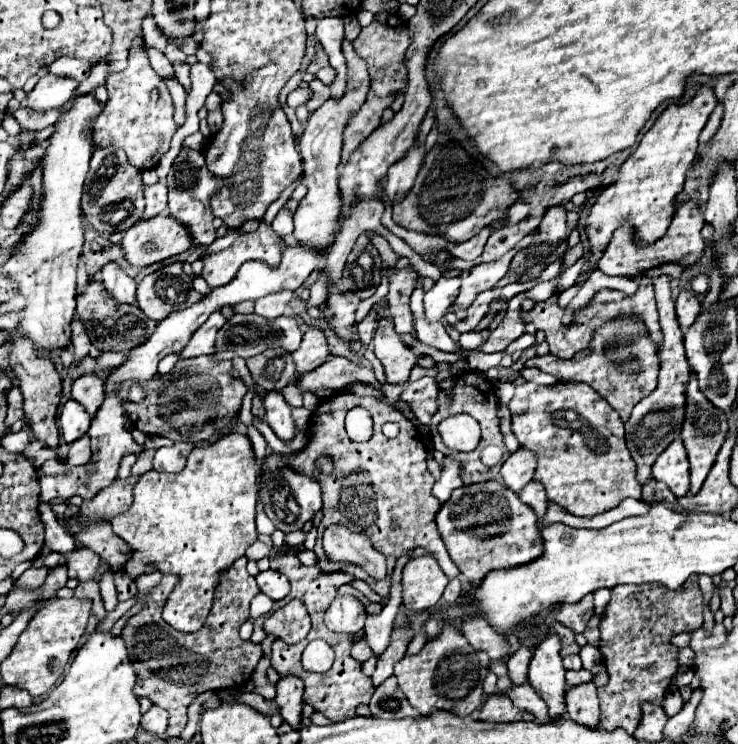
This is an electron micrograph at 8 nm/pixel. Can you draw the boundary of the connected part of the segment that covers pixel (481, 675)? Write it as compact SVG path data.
M450 622L444 624L440 634L428 640L418 654L404 656L394 666L394 674L400 690L420 714L430 716L436 710L446 710L464 718L482 706L482 680L486 678L488 670L480 666L476 650L468 644L456 624Z

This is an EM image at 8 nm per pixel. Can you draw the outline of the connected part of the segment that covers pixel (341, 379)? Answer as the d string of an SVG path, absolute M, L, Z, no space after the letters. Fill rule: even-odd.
M330 358L320 368L308 372L308 376L302 376L296 384L304 390L316 390L320 386L328 386L334 390L342 389L350 382L364 382L374 386L382 394L382 384L376 380L372 368L368 366L356 366L348 358Z

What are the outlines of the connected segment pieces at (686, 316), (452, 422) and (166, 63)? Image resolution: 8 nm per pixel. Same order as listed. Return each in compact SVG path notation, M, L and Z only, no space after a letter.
M682 290L676 298L676 316L682 332L686 332L692 326L698 314L700 314L700 300L692 290Z
M456 414L438 424L438 432L450 450L472 452L480 442L480 426L468 414Z
M146 48L146 52L148 52L148 56L150 56L152 68L154 68L162 78L176 78L174 68L172 68L172 62L170 62L162 52L158 52L156 48Z

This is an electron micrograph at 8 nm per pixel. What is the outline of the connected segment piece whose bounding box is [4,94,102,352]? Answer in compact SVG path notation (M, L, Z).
M78 96L72 102L72 108L66 110L56 122L56 132L50 138L50 148L46 150L42 158L42 170L44 170L44 202L40 210L40 222L34 228L32 234L24 238L16 246L18 254L12 256L4 270L20 284L20 294L26 298L26 308L22 312L22 320L16 328L16 332L26 334L30 340L34 340L38 346L42 346L48 352L64 350L72 342L72 316L76 310L76 264L78 256L82 254L84 234L82 234L82 212L80 212L80 196L84 192L84 176L88 174L88 164L92 158L92 122L102 112L102 104L94 96Z

